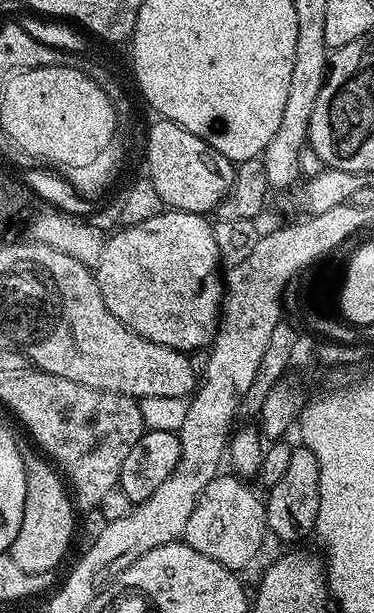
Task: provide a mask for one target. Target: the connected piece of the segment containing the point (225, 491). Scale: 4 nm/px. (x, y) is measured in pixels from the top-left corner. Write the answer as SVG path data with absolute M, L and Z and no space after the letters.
M220 474L214 476L199 495L197 506L193 506L193 514L189 514L182 539L193 546L197 554L205 554L205 558L213 558L226 568L240 570L258 554L263 544L263 532L265 536L267 531L264 501L260 497L258 500L254 490L242 484L237 477Z

